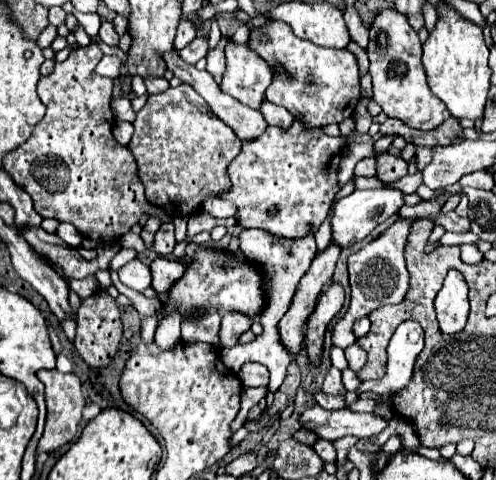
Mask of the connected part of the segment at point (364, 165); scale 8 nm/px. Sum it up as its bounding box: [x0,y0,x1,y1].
[356,156,376,176]

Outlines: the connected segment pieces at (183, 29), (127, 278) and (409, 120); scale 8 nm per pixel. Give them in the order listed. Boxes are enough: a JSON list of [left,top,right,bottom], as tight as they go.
[[174,20,196,50],[118,258,152,292],[366,8,448,130]]

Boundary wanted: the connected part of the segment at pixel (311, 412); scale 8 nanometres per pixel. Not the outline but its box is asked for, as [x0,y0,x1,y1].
[300,406,388,440]

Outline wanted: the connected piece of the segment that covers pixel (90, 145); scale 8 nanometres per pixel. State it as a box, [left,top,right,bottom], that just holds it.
[4,44,170,244]

